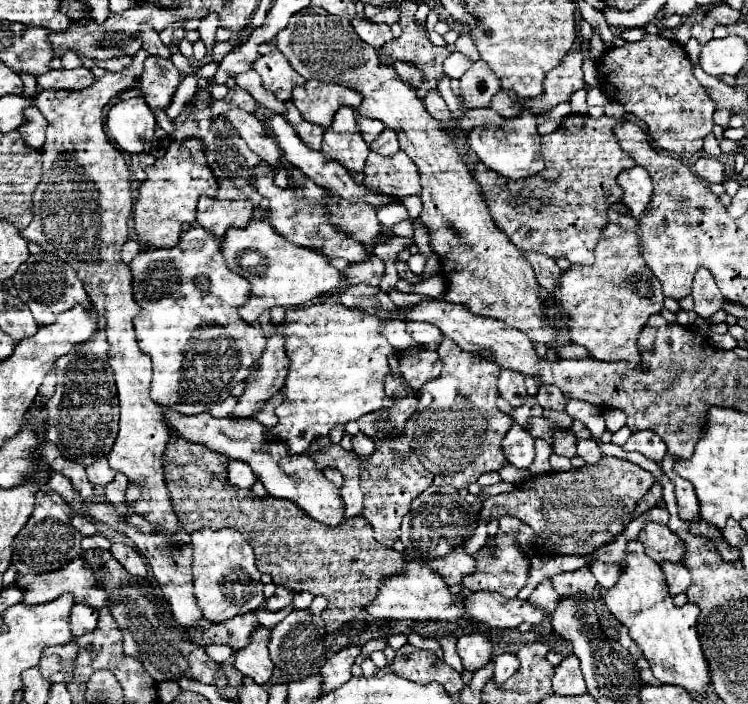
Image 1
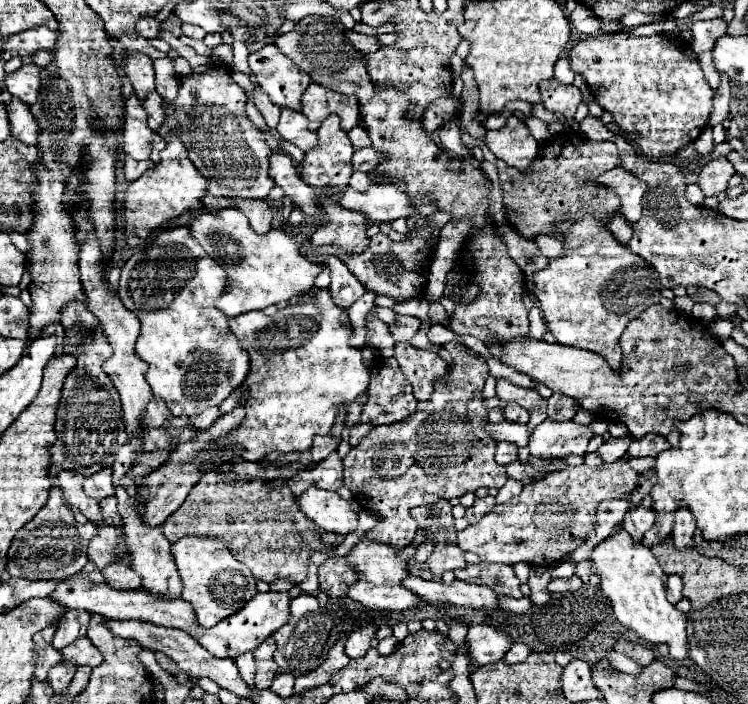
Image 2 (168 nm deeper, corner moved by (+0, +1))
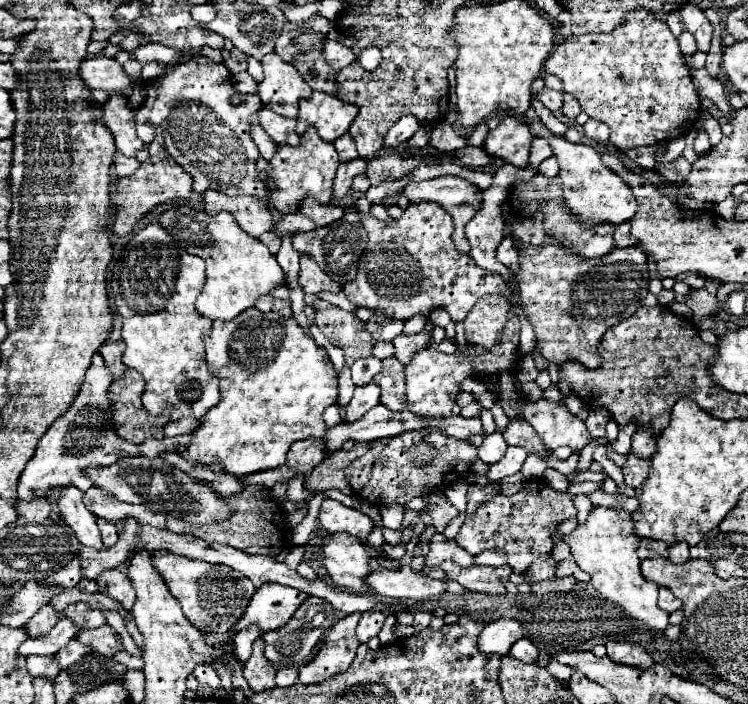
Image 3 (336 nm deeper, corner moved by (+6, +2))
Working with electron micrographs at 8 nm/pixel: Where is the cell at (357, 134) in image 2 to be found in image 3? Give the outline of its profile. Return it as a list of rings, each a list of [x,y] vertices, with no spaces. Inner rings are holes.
[[[345,133],[341,135],[337,141],[335,141],[335,147],[337,147],[337,153],[339,153],[339,159],[353,159],[357,157],[357,149],[355,149],[355,143],[353,143],[353,137],[351,133]]]

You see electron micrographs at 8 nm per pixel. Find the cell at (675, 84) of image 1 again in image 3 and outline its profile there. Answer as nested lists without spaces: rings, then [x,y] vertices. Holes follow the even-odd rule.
[[[633,11],[633,15],[629,15],[629,19],[609,35],[571,35],[563,43],[555,45],[553,55],[549,55],[545,63],[545,71],[563,81],[565,91],[581,103],[581,109],[591,119],[607,123],[611,131],[609,141],[617,149],[669,143],[687,135],[701,115],[699,95],[679,49],[679,41],[667,23],[655,19],[649,11]]]

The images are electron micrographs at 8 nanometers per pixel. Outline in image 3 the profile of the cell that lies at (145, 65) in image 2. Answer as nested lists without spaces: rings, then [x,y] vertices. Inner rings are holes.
[[[105,55],[89,57],[81,63],[81,77],[85,77],[85,85],[91,89],[103,89],[107,93],[123,93],[131,95],[135,79],[127,75],[125,69],[113,59]]]

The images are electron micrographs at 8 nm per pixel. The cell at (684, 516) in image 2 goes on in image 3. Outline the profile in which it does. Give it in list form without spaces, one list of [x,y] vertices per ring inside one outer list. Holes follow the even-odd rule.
[[[677,541],[669,545],[669,559],[673,563],[685,563],[689,561],[689,545],[685,541]]]

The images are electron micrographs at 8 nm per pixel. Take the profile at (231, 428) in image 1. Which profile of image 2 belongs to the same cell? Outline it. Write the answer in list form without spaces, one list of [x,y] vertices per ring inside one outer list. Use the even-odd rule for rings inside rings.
[[[311,486],[297,498],[297,504],[301,512],[325,532],[337,532],[345,536],[349,532],[355,532],[359,526],[355,510],[337,492]]]

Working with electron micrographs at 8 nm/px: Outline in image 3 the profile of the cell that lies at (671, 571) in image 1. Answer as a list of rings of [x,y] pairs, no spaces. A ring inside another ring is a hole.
[[[661,587],[661,589],[659,589],[659,607],[661,607],[661,609],[665,609],[667,613],[673,613],[673,611],[681,609],[681,601],[673,595],[673,591],[671,591],[671,589]]]

